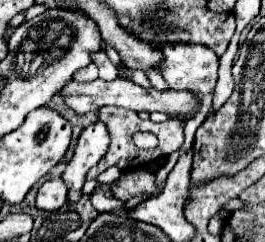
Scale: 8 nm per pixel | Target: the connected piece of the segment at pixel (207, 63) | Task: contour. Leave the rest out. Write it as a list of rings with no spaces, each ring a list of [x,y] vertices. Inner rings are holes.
[[[171,44],[171,46],[163,46],[159,48],[163,52],[163,64],[161,64],[161,74],[165,78],[165,82],[173,88],[173,90],[187,90],[191,94],[197,96],[199,100],[199,112],[195,114],[195,118],[191,118],[185,124],[185,144],[181,150],[189,150],[195,138],[195,130],[203,124],[203,120],[207,118],[207,114],[211,112],[211,94],[217,82],[217,68],[219,68],[219,58],[215,52],[211,52],[211,48],[203,48],[203,46],[185,46],[185,44]]]

